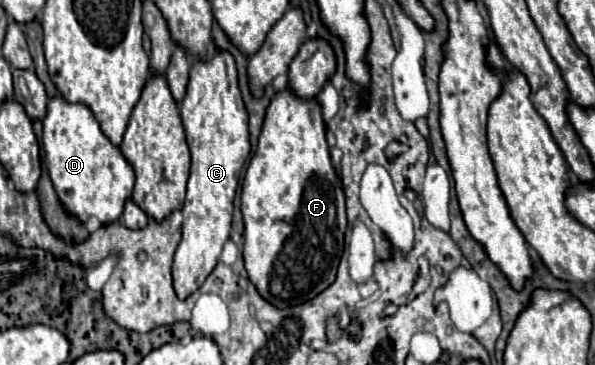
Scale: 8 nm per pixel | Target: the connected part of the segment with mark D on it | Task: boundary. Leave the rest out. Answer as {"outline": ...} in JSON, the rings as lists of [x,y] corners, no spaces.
{"outline":[[[62,94],[50,98],[44,116],[42,146],[54,190],[68,212],[78,216],[82,222],[96,216],[102,224],[116,222],[122,216],[124,202],[134,188],[134,168],[120,148],[102,132],[86,104],[68,102]]]}

